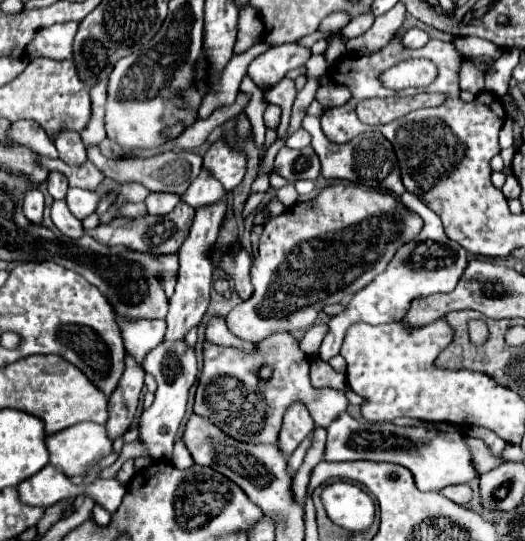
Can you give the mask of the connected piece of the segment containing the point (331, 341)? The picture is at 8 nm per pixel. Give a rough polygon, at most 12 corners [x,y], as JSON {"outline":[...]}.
{"outline":[[417,195],[401,201],[425,227],[345,313],[329,321],[321,361],[349,325],[399,321],[413,299],[455,289],[467,251]]}

